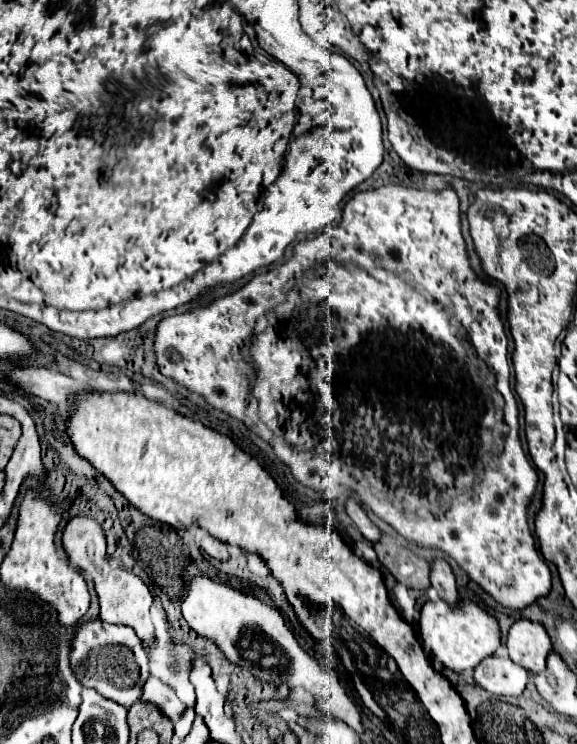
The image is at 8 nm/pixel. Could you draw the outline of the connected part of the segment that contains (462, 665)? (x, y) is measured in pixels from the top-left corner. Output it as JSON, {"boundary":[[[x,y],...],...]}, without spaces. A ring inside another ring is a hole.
{"boundary":[[[460,599],[458,609],[452,609],[446,601],[424,603],[420,611],[420,643],[424,649],[444,667],[454,673],[472,671],[484,657],[494,655],[500,649],[500,627],[498,621],[478,603]]]}

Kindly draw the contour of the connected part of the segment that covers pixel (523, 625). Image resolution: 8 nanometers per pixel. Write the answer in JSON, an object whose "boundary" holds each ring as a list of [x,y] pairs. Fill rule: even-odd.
{"boundary":[[[516,619],[508,633],[508,657],[516,661],[530,673],[540,673],[544,669],[546,655],[552,651],[548,633],[542,625],[534,625],[528,619]]]}

